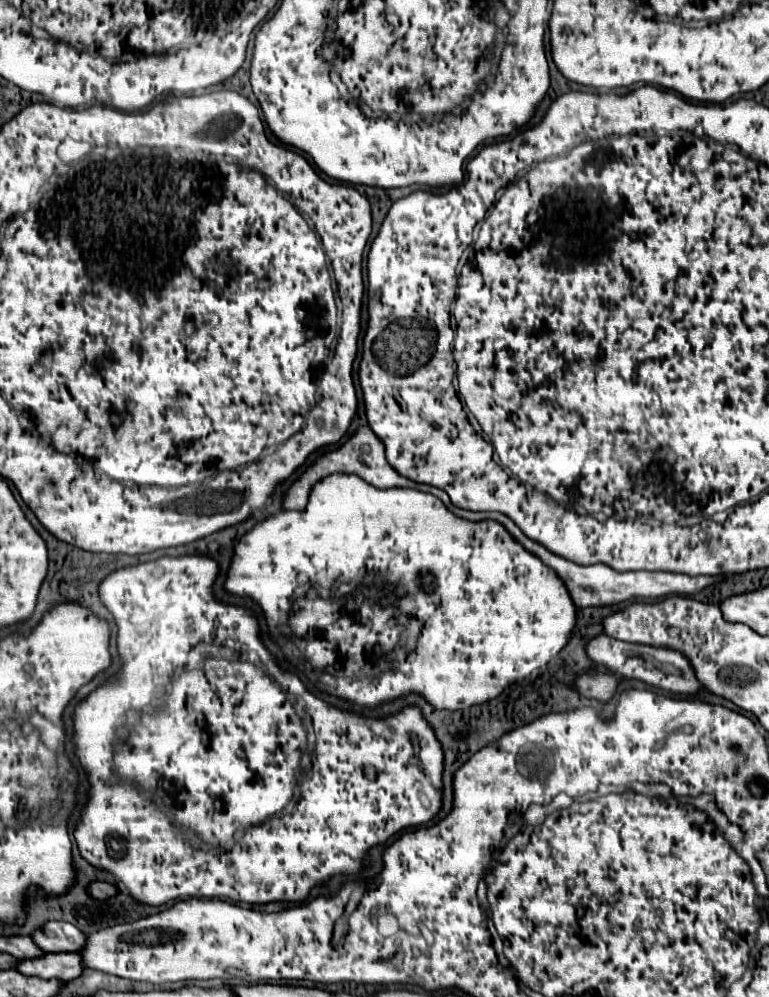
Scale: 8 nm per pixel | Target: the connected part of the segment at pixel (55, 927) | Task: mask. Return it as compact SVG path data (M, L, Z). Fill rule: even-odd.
M47 922L43 932L35 932L33 940L47 952L81 952L87 936L69 922Z

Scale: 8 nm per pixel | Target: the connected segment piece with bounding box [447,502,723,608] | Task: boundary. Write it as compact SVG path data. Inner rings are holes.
M447 502L447 508L455 514L455 516L463 516L467 520L487 520L493 518L497 522L501 522L531 554L535 554L537 558L541 558L549 568L553 568L563 582L567 584L567 588L571 590L571 598L579 608L587 608L587 606L613 606L619 602L627 602L633 598L665 598L665 596L693 596L697 592L701 592L703 588L717 584L723 580L723 576L687 576L687 574L673 574L673 572L613 572L609 566L605 564L593 564L593 566L581 566L581 564L573 564L553 552L549 552L545 546L541 546L539 542L527 538L513 522L511 518L507 518L501 512L471 512L471 510L461 510L457 506L453 506L451 502Z

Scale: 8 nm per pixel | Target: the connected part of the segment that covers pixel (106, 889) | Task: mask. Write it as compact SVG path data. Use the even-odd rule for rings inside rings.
M95 882L89 886L89 894L97 900L107 900L107 898L115 896L117 892L119 892L119 886L111 884L111 882Z

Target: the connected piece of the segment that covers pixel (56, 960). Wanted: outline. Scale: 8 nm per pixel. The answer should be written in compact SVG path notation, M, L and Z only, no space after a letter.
M45 954L45 958L21 962L19 972L41 978L75 980L83 972L83 958L81 954Z

